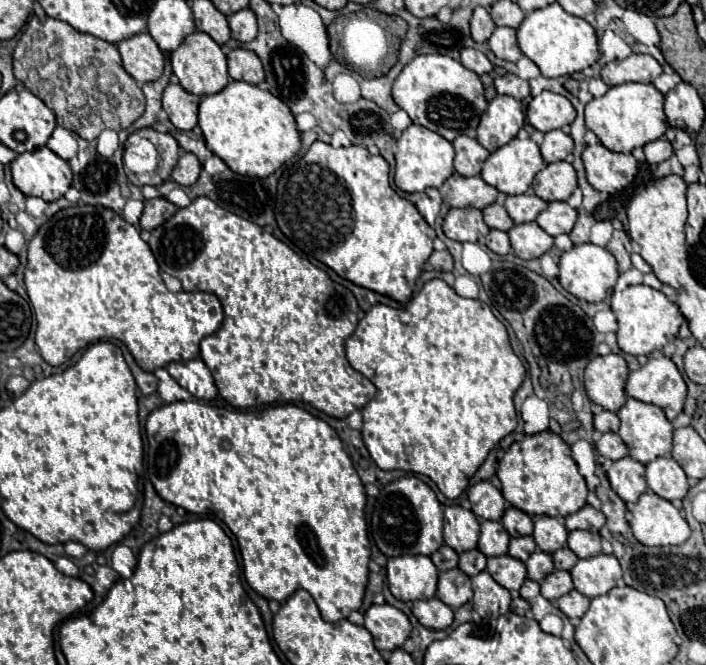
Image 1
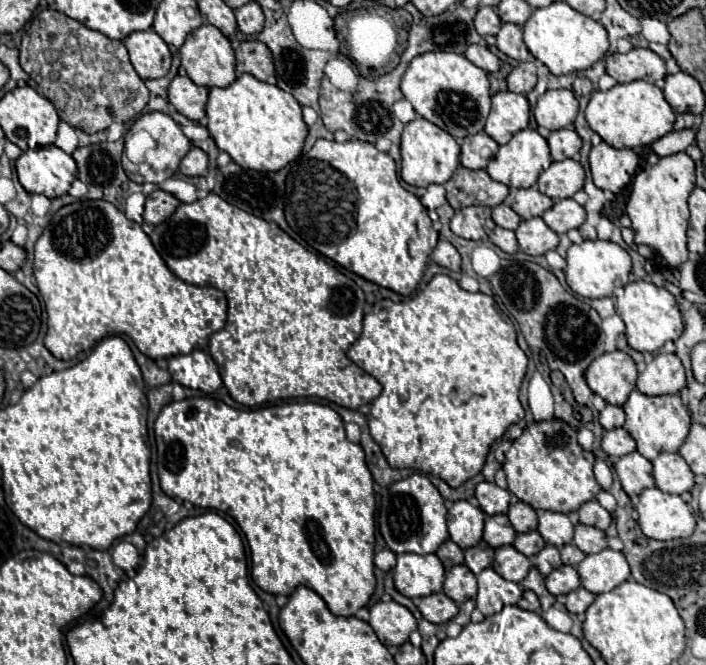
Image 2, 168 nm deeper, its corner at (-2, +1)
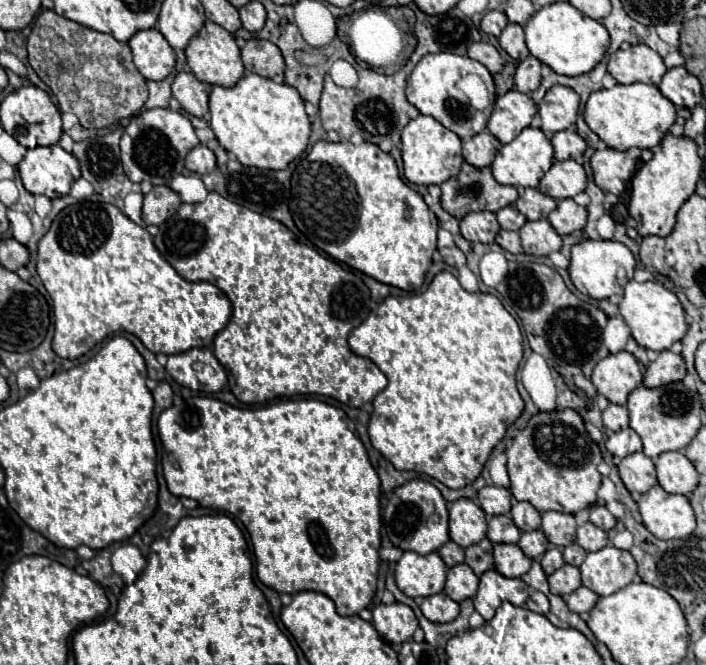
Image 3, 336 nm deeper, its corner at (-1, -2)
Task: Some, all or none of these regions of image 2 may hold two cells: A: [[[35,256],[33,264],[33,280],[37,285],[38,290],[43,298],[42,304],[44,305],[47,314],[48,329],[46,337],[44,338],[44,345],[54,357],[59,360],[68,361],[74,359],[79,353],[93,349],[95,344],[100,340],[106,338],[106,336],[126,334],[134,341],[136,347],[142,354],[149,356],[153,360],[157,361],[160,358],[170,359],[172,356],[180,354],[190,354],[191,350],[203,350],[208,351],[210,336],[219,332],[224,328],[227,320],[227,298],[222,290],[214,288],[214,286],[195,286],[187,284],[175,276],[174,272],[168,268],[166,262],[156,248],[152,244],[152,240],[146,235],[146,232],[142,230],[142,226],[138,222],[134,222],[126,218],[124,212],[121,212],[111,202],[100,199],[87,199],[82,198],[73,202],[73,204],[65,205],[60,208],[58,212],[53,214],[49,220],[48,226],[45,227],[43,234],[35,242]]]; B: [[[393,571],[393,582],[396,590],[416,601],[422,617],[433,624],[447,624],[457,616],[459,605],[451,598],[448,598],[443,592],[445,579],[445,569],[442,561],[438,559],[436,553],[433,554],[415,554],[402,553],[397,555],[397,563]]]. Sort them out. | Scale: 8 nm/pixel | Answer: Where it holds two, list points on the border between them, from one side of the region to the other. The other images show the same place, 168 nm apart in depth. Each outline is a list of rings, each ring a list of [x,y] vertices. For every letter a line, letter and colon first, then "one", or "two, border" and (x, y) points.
A: one
B: two, border (442, 591), (428, 593), (419, 596), (415, 600)

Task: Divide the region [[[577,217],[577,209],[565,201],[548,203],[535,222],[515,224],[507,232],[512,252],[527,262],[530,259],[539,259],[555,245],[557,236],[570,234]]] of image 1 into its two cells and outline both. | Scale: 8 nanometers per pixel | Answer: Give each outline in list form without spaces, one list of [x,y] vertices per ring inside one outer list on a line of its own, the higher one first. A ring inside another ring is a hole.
[[[553,201],[539,213],[535,222],[552,238],[561,234],[570,234],[578,217],[577,209],[565,201]]]
[[[536,222],[515,224],[507,235],[510,238],[512,252],[527,262],[530,259],[539,259],[555,245],[555,238],[548,235]]]

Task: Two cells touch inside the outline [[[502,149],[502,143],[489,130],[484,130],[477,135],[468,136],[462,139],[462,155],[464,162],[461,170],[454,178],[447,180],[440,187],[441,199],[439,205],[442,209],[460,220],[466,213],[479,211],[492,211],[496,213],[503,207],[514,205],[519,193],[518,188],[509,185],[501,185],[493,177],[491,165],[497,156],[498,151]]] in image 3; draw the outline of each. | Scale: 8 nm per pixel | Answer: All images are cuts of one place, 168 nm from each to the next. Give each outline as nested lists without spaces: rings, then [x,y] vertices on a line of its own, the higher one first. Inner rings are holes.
[[[489,130],[462,139],[462,155],[464,162],[476,169],[491,167],[502,143]]]
[[[467,162],[462,163],[461,170],[454,178],[447,180],[441,186],[441,199],[439,205],[442,209],[460,220],[466,213],[479,211],[492,211],[496,213],[503,207],[514,205],[519,193],[518,188],[509,185],[501,185],[493,177],[490,167],[476,169]]]

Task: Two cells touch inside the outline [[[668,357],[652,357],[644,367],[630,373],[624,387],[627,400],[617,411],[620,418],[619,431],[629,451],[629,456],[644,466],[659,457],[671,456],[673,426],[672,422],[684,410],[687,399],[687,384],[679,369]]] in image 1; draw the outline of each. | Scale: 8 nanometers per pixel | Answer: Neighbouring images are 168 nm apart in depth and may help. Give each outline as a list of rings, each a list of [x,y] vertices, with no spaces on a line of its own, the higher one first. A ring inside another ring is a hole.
[[[652,357],[644,367],[630,373],[624,387],[627,396],[660,407],[668,421],[684,410],[687,384],[668,357]]]
[[[627,396],[626,403],[617,411],[617,415],[620,418],[617,435],[626,444],[629,456],[632,459],[645,466],[659,457],[671,456],[673,426],[672,422],[666,419],[660,407],[649,403],[641,403],[637,399]]]

